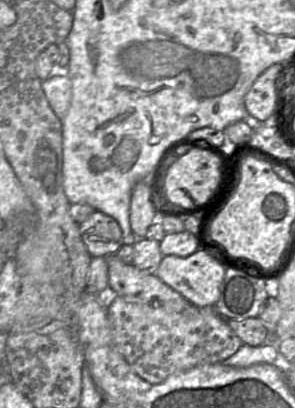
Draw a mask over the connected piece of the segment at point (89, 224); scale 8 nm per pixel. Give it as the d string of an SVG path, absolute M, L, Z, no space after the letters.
M93 212L79 224L79 230L92 258L116 254L123 245L118 222L102 212Z

